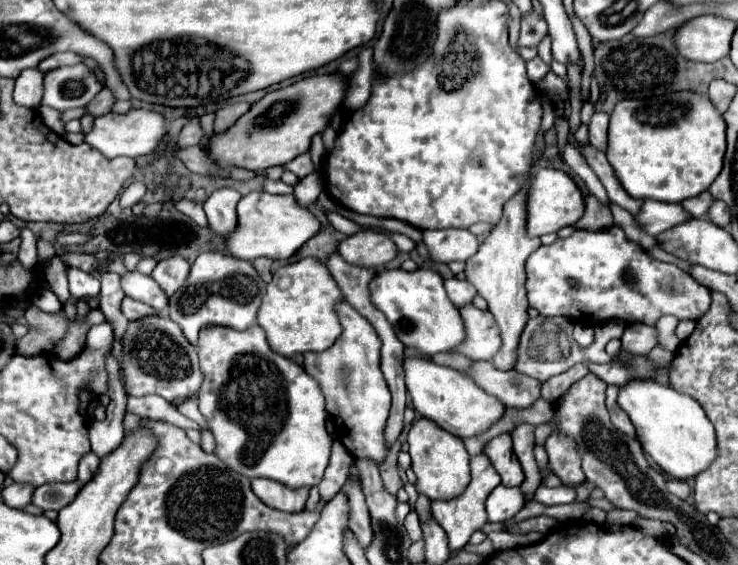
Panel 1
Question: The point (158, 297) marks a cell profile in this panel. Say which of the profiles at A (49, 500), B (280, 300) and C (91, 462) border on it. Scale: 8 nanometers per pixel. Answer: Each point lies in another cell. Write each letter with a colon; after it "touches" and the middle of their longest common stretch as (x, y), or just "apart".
A: apart
B: apart
C: apart

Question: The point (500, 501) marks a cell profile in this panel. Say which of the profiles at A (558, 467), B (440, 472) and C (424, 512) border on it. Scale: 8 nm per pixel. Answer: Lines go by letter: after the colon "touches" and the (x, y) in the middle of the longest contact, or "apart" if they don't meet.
A: apart
B: apart
C: apart

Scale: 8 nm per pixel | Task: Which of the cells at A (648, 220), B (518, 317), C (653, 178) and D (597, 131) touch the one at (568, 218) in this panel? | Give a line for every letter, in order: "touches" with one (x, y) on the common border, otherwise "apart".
A: apart
B: touches (526, 216)
C: apart
D: apart

